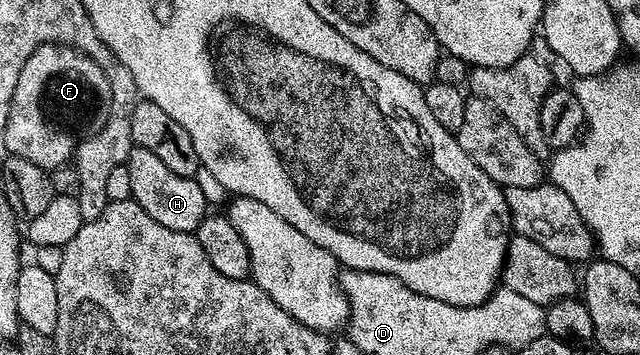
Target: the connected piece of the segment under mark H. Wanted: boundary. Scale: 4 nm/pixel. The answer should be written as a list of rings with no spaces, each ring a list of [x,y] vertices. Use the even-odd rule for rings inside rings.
[[[135,145],[126,160],[128,175],[132,178],[132,199],[156,219],[163,227],[172,227],[172,231],[194,233],[201,221],[208,215],[206,209],[206,193],[193,177],[176,175],[152,151],[144,151],[144,147]]]

